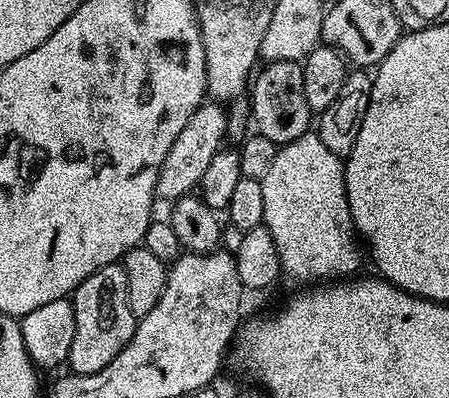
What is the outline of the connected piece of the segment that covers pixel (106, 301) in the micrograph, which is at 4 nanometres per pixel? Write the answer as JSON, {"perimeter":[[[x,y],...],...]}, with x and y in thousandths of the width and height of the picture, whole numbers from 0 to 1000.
{"perimeter":[[[269,658],[243,661],[205,686],[160,736],[169,786],[169,837],[160,847],[160,877],[151,922],[163,940],[223,937],[294,857],[303,804],[285,769],[285,696]]]}

